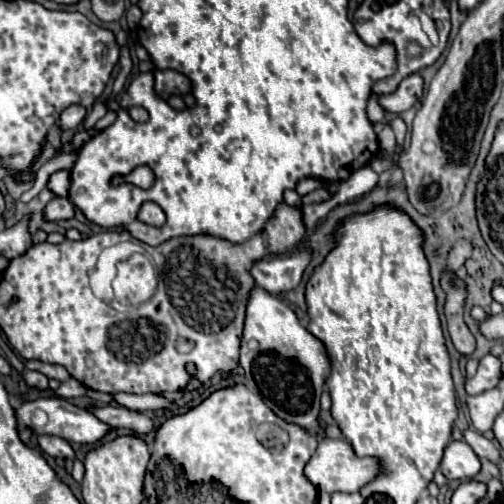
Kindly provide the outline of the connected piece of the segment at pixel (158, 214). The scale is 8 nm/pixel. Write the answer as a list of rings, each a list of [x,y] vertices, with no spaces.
[[[142,203],[138,211],[138,221],[146,225],[162,225],[164,223],[164,211],[156,203]]]

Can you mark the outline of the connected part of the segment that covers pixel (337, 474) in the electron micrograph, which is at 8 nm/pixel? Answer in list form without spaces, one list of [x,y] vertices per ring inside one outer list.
[[[322,439],[304,471],[306,477],[326,493],[354,493],[374,481],[380,475],[382,467],[376,457],[358,457],[346,439]]]

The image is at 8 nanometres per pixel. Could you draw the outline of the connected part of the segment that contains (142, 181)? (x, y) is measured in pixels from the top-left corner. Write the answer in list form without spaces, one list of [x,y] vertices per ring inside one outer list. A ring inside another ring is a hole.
[[[140,166],[134,169],[132,173],[127,176],[115,176],[112,179],[114,185],[120,183],[132,183],[133,185],[139,186],[142,189],[149,189],[153,182],[155,176],[153,171],[148,166]]]

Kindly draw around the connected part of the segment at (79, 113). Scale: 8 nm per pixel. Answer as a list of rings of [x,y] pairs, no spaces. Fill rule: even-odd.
[[[70,105],[66,107],[62,113],[60,113],[60,119],[58,119],[58,125],[62,131],[66,129],[76,129],[86,117],[86,109],[82,105]]]

